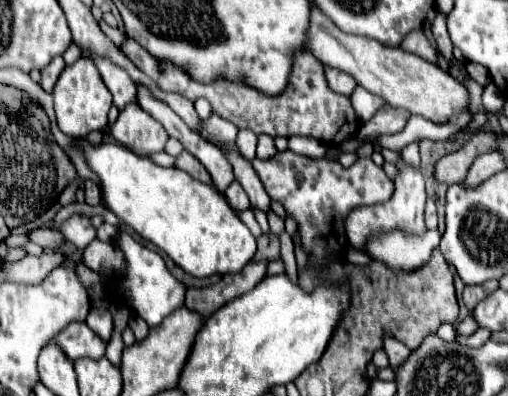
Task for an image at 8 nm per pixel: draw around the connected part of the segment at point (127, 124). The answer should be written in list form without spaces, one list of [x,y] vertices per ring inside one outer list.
[[[136,103],[118,115],[118,121],[110,127],[110,133],[114,135],[116,143],[144,157],[164,151],[164,145],[168,141],[164,127],[146,115],[146,111],[142,111],[142,107]]]

